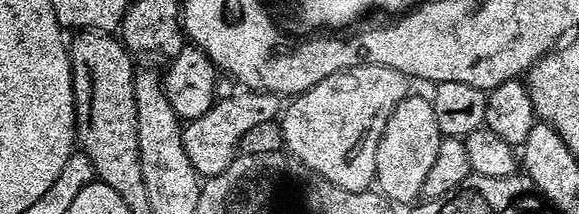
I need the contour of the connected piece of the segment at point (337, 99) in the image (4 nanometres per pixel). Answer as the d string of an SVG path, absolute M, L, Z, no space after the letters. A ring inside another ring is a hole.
M360 62L326 75L286 104L281 115L286 150L341 189L368 190L375 183L377 145L393 109L409 94L407 83L408 76L380 63Z

